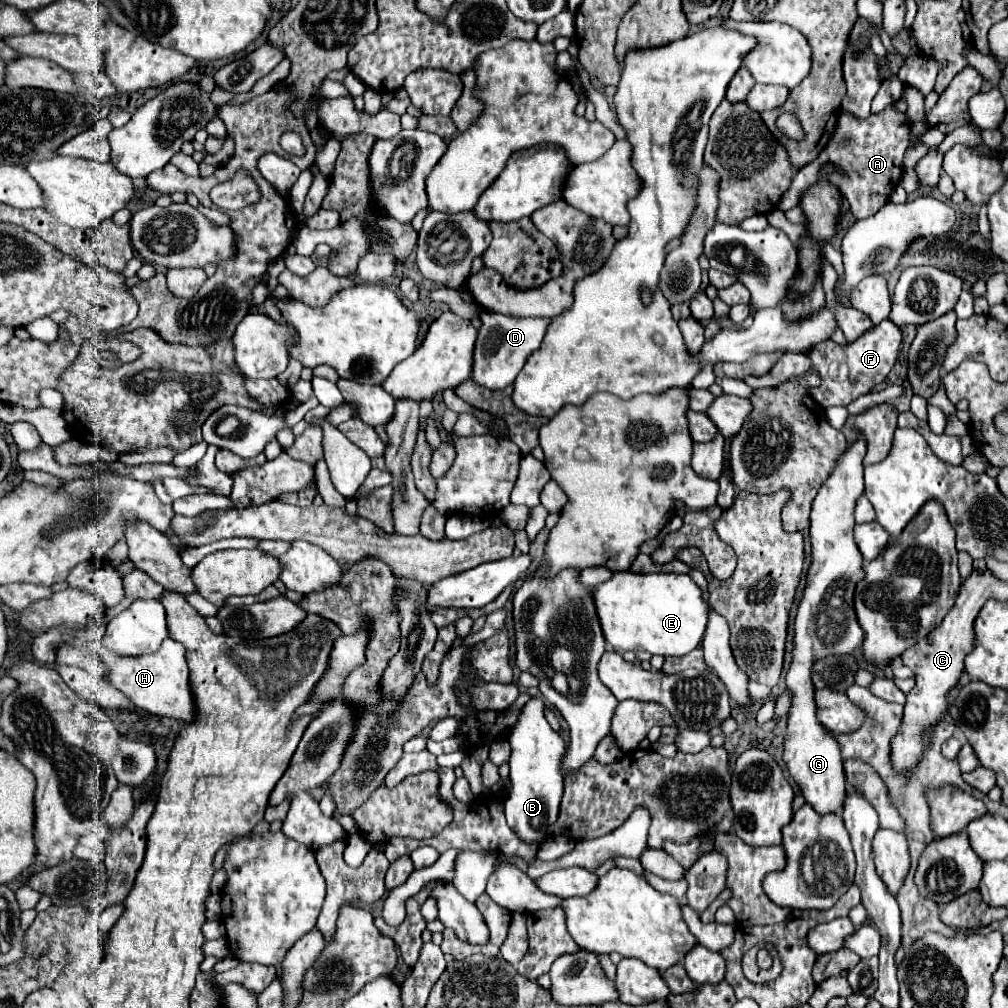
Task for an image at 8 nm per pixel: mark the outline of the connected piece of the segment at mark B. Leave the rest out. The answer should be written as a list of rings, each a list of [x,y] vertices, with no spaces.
[[[531,697],[519,711],[517,723],[509,729],[507,741],[511,745],[511,791],[505,799],[505,817],[509,827],[523,841],[545,841],[545,831],[557,821],[559,803],[563,797],[563,757],[567,745],[563,737],[551,729],[545,719],[545,705],[539,697]]]

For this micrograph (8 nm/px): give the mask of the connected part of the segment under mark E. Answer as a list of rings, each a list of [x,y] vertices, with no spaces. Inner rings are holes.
[[[615,571],[611,579],[599,583],[591,591],[597,617],[605,635],[605,641],[615,651],[649,651],[653,655],[673,655],[683,657],[693,651],[703,639],[703,631],[707,625],[707,607],[701,599],[701,589],[693,583],[689,575],[677,573],[633,573],[633,571]]]

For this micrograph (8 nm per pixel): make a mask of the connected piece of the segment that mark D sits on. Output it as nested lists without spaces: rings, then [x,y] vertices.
[[[481,307],[481,329],[475,343],[473,353],[473,367],[471,367],[471,381],[485,389],[505,389],[515,381],[519,371],[525,365],[525,359],[539,349],[545,329],[549,325],[549,319],[527,319],[527,317],[509,317],[501,313],[493,313]]]

